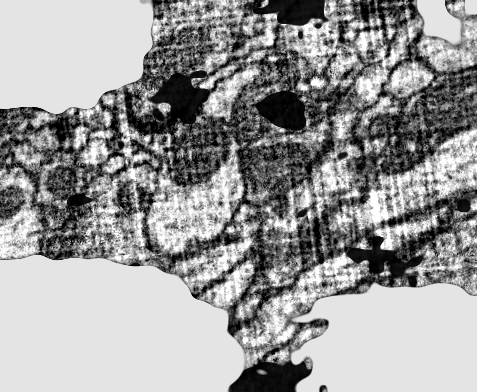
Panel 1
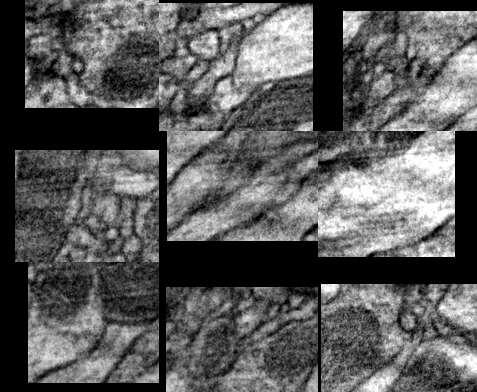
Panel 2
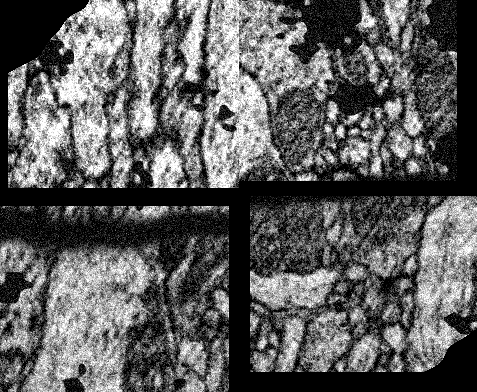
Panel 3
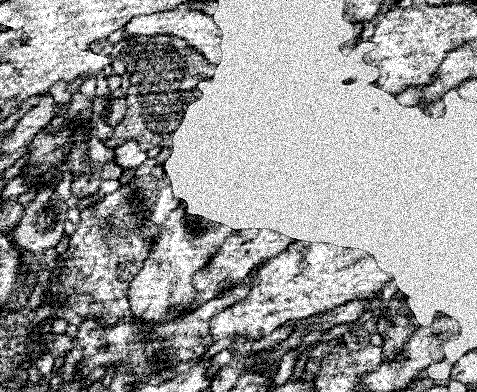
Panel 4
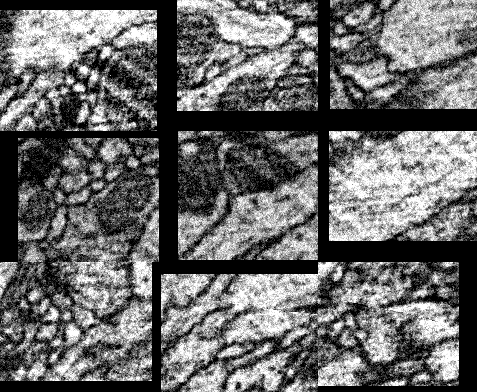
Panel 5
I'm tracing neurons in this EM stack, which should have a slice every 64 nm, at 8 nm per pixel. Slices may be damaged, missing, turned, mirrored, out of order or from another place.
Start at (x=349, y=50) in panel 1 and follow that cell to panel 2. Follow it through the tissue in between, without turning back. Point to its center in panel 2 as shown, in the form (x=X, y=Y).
(x=179, y=68)

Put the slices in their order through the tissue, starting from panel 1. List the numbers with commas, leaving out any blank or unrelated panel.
1, 2, 3, 5, 4

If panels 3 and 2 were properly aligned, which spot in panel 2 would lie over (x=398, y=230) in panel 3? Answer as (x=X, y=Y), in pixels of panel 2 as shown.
(x=355, y=313)

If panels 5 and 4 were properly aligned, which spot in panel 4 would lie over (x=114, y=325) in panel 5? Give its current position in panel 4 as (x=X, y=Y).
(x=120, y=338)

